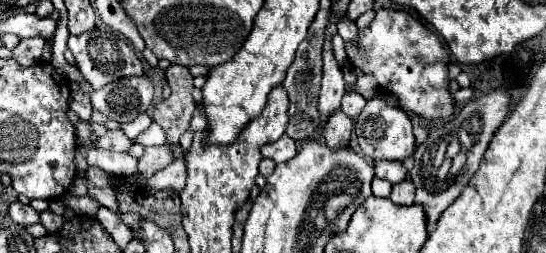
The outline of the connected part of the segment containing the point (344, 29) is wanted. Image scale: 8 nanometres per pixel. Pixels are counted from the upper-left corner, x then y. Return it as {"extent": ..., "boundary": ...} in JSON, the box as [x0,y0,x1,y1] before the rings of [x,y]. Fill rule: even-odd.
{"extent":[339,16,357,42],"boundary":[[[345,16],[343,22],[339,24],[339,36],[343,38],[343,42],[351,42],[351,40],[357,40],[357,26]]]}

